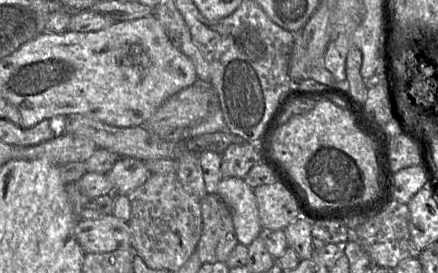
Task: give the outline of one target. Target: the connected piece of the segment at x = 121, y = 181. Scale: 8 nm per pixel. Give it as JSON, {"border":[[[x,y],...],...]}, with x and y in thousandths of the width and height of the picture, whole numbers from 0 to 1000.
{"border":[[[288,575],[274,579],[242,637],[258,674],[263,711],[285,714],[324,678],[347,634],[326,586]]]}

